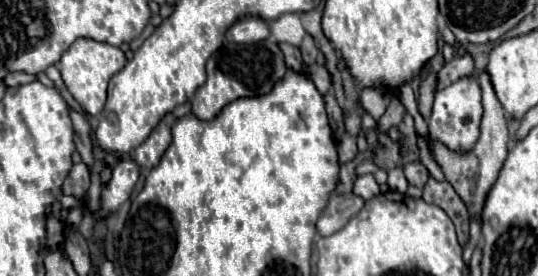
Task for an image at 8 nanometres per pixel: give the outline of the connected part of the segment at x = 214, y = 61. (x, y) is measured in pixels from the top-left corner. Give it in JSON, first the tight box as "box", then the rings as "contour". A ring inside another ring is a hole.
{"box":[191,40,287,120],"contour":[[[271,40],[257,44],[225,44],[207,60],[207,80],[191,98],[193,114],[199,120],[213,120],[213,116],[217,116],[217,112],[221,112],[221,108],[225,108],[225,104],[231,104],[233,100],[269,94],[273,90],[273,84],[277,84],[277,80],[281,80],[285,72],[287,66],[283,52]]]}

